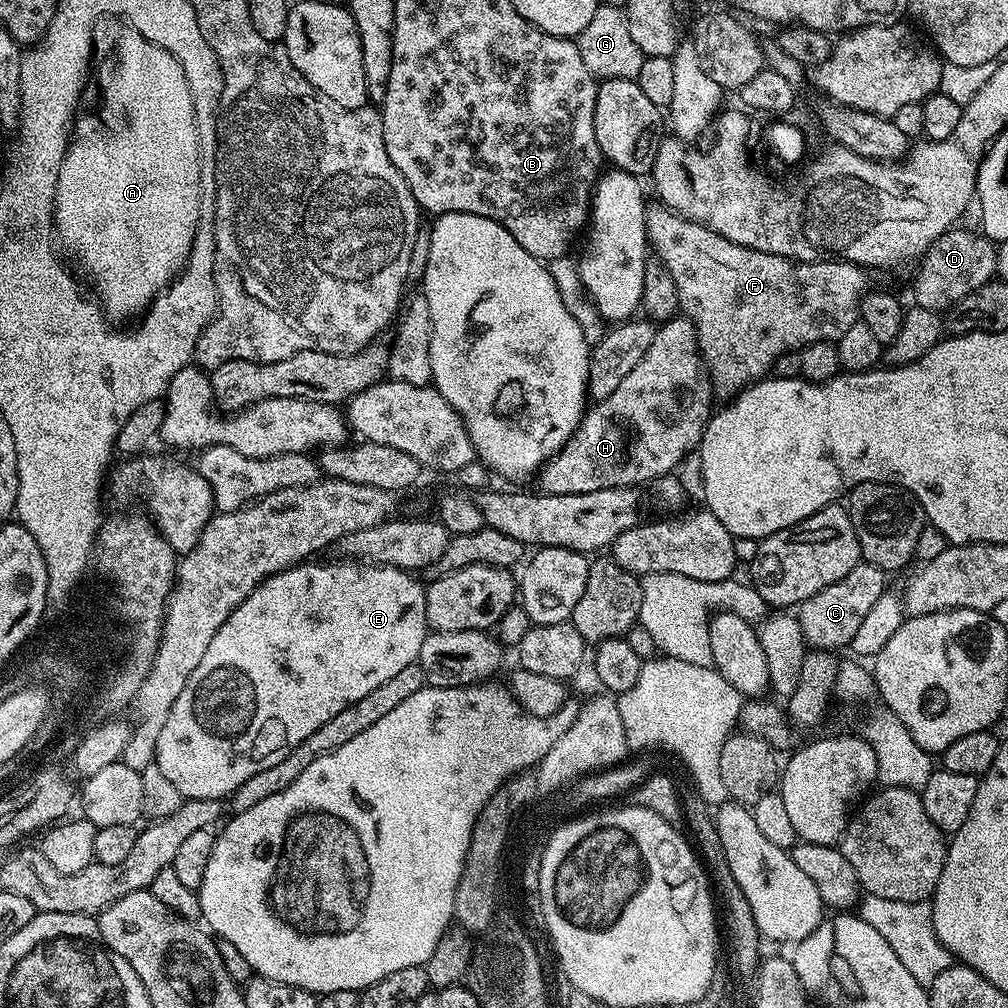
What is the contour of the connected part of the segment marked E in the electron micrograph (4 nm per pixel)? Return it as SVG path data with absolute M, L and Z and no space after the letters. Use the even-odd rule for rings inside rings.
M316 562L296 564L292 568L276 572L270 578L263 580L263 582L232 611L230 618L226 618L226 622L222 622L222 626L214 634L214 638L210 642L206 654L203 655L202 662L198 662L198 666L194 670L194 674L190 674L186 686L182 686L182 694L178 694L178 702L174 702L174 706L170 710L170 718L166 718L166 726L162 726L162 734L158 734L158 746L156 747L156 758L154 762L162 770L162 774L166 774L166 779L178 789L184 800L223 801L225 798L231 797L233 792L236 792L244 785L246 778L254 778L254 774L258 774L258 770L266 770L269 766L278 766L278 762L282 762L282 758L286 758L286 754L290 754L290 750L294 750L294 746L298 746L298 742L302 742L302 738L310 738L310 734L314 734L314 730L318 730L318 726L324 725L325 722L330 722L330 718L334 718L334 714L338 714L338 710L342 710L346 706L358 702L358 698L366 698L366 694L370 694L370 690L375 690L377 686L382 686L382 682L386 682L386 678L394 678L394 674L398 674L398 670L406 670L406 666L417 663L420 651L422 650L422 642L424 641L424 637L428 635L430 629L428 619L426 618L425 585L423 583L419 584L419 582L412 577L415 575L413 575L411 571L403 568L391 568L388 564L365 564L363 562L340 562L344 564L312 563Z

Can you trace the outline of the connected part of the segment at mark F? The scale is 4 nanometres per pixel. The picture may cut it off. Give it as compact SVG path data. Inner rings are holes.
M659 202L653 204L653 208L651 205L644 214L646 218L646 230L648 231L648 243L651 251L654 253L655 259L661 260L666 266L666 270L670 270L670 276L674 278L674 286L678 286L680 312L687 319L691 320L692 325L696 327L696 341L700 343L700 355L707 368L706 376L710 384L712 380L713 385L711 384L711 387L714 389L717 397L724 396L723 398L731 398L737 392L755 384L757 380L765 379L771 373L774 362L778 362L778 354L782 354L783 352L798 352L808 344L813 344L819 340L830 340L833 342L840 340L842 334L846 334L846 330L850 330L850 326L854 326L860 320L862 297L869 291L869 273L861 268L859 264L849 264L843 258L828 260L825 264L803 264L800 261L803 259L800 258L792 259L787 256L775 256L762 250L743 248L726 238L722 238L722 234L710 230L705 224L687 220L679 212L674 212L671 208L666 208Z

